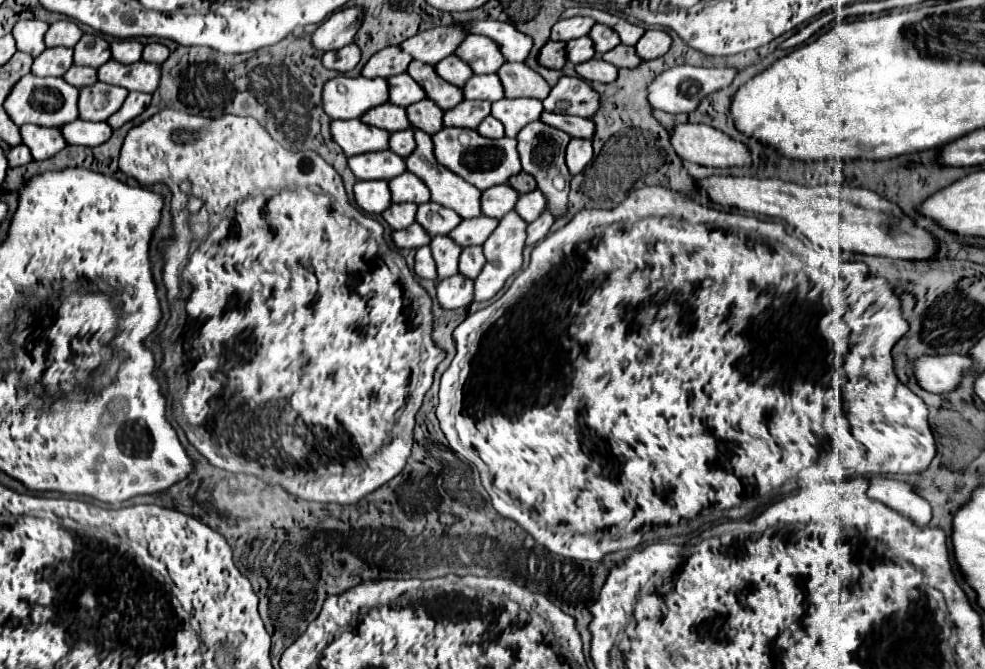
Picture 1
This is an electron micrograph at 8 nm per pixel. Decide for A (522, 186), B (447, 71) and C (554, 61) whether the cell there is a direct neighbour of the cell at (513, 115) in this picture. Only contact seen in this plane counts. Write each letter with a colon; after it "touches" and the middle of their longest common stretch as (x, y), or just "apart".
A: apart
B: apart
C: apart

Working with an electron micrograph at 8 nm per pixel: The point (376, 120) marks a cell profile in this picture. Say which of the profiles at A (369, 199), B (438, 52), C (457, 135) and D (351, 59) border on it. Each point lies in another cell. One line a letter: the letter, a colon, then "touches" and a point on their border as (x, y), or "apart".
A: apart
B: apart
C: apart
D: apart

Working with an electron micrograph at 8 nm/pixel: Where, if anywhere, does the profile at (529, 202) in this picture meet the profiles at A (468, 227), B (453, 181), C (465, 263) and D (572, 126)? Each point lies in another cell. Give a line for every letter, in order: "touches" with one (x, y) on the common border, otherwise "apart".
A: apart
B: apart
C: apart
D: apart

